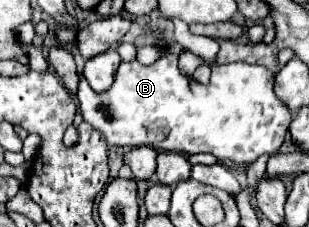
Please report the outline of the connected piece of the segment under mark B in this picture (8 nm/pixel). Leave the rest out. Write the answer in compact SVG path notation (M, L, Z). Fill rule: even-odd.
M165 54L149 66L133 62L121 62L115 75L115 82L105 92L93 92L87 80L79 74L77 84L77 100L79 110L85 122L105 134L111 146L151 146L163 152L181 152L181 154L197 154L209 152L219 160L253 164L263 154L277 154L283 146L287 128L291 124L291 110L283 100L279 100L273 92L275 74L259 64L219 64L213 68L207 84L201 84L189 76L183 76L177 68L177 54Z

